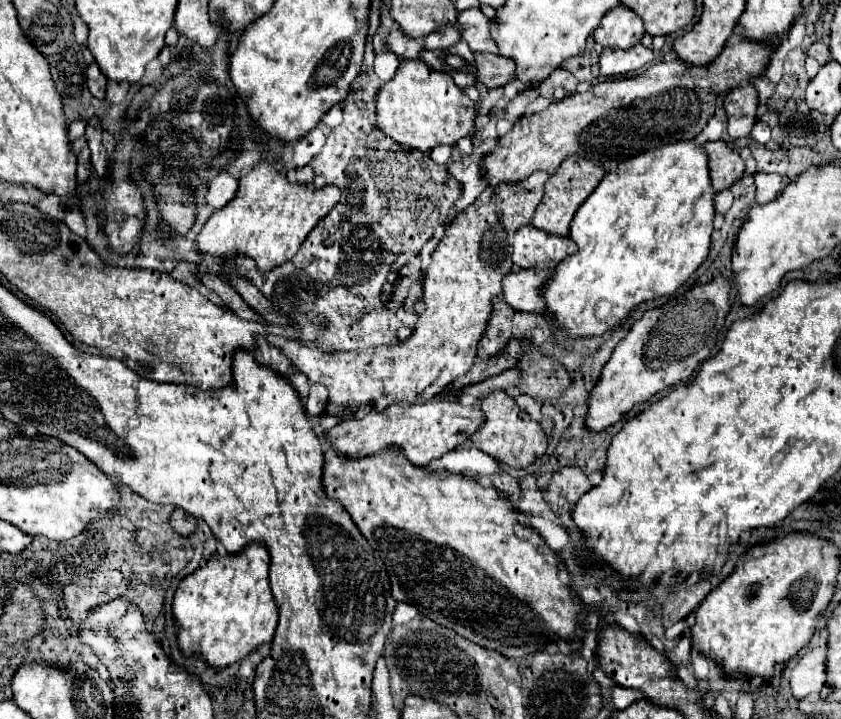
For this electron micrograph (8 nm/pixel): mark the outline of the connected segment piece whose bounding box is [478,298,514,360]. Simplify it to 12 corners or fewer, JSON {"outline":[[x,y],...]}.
{"outline":[[496,298],[480,360],[496,356],[512,338],[514,310]]}

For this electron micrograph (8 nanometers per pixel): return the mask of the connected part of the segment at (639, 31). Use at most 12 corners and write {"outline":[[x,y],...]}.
{"outline":[[624,4],[594,30],[602,46],[630,48],[644,36],[642,20]]}

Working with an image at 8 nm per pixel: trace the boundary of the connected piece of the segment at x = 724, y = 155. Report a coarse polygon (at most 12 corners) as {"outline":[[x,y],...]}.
{"outline":[[706,142],[716,192],[744,174],[732,142]]}

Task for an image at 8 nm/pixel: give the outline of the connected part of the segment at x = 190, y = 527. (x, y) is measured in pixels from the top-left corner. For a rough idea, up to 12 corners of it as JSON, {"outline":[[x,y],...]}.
{"outline":[[174,508],[170,526],[182,536],[196,530],[196,518]]}

